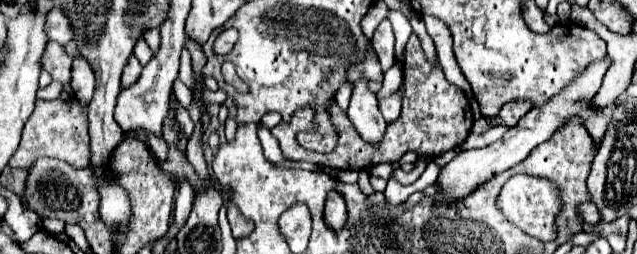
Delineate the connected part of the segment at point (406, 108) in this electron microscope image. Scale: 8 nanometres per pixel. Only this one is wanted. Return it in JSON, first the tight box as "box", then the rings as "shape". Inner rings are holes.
{"box":[271,34,473,170],"shape":[[[411,34],[407,48],[405,48],[403,80],[405,80],[405,94],[403,94],[401,116],[397,122],[389,124],[389,128],[385,132],[385,140],[377,148],[361,140],[361,136],[355,132],[353,124],[349,122],[347,114],[341,112],[335,102],[329,106],[333,124],[337,126],[337,132],[339,132],[339,146],[335,148],[335,152],[319,154],[319,152],[309,152],[309,150],[301,148],[297,144],[297,140],[291,138],[291,132],[289,132],[289,128],[285,128],[285,122],[271,128],[271,134],[279,140],[279,146],[287,158],[305,160],[305,162],[313,162],[313,164],[321,164],[321,166],[329,166],[329,168],[337,168],[337,170],[347,170],[347,166],[353,170],[353,168],[369,168],[369,166],[375,166],[381,162],[393,162],[393,160],[399,160],[407,150],[417,152],[419,160],[421,158],[437,158],[439,154],[461,146],[473,126],[473,112],[469,108],[469,100],[461,92],[461,88],[457,88],[445,80],[440,66],[439,68],[429,66],[427,58],[421,50],[417,34]]]}

